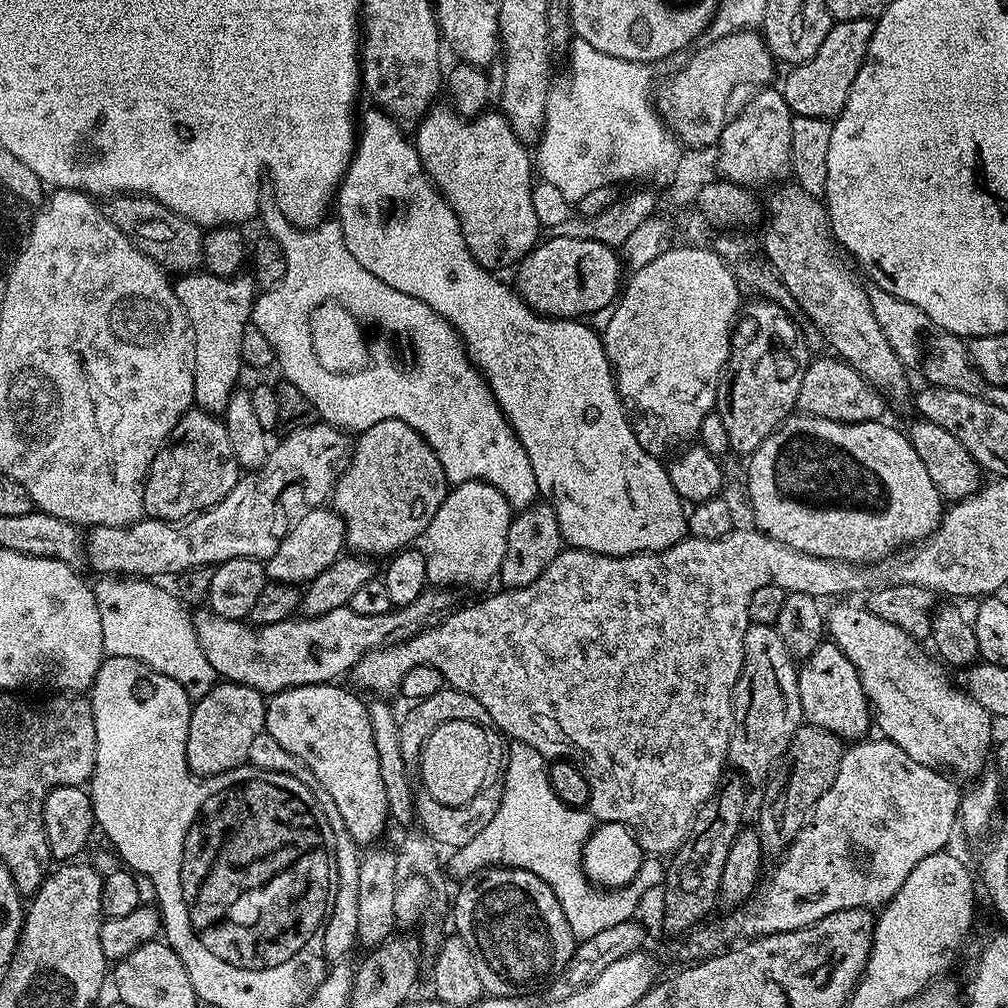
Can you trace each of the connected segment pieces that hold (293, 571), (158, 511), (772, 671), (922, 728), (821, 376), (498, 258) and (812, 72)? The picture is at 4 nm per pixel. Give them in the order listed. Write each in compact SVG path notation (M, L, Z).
M321 506L310 510L293 524L292 529L282 538L278 550L266 562L269 581L278 584L307 585L308 581L318 578L334 561L340 559L346 548L346 529L344 519L331 507Z
M190 410L178 422L174 439L160 449L150 466L144 480L144 511L153 520L186 520L222 502L241 475L223 419L211 412Z
M749 623L744 639L744 665L736 683L736 694L732 697L732 714L732 737L728 743L727 763L745 781L763 781L774 766L779 764L780 757L788 749L788 743L805 723L802 702L798 698L798 668L794 658L786 650L786 642L782 642L782 634L778 634L773 625Z
M836 602L832 609L827 609L826 632L831 643L837 644L842 654L846 654L846 658L850 658L850 662L858 670L858 678L862 682L868 706L872 709L875 727L880 727L879 735L883 739L893 740L898 747L906 750L906 754L910 754L910 758L914 758L914 762L922 762L927 768L947 770L957 777L979 777L985 771L988 747L992 744L992 713L969 696L963 687L951 688L944 681L945 665L931 655L928 657L916 645L919 644L917 637L878 618L867 607L860 605L859 608L856 604L844 603L848 602Z
M835 355L820 356L809 363L806 374L802 374L802 387L798 389L797 409L803 415L830 418L843 424L857 424L880 420L883 417L885 397L847 361Z
M433 106L428 109L423 120L415 125L414 143L425 174L454 210L460 223L462 238L466 238L466 246L470 254L483 268L501 270L500 268L510 267L511 269L519 265L520 261L536 247L541 239L542 229L534 214L533 157L525 144L516 137L512 127L508 125L508 119L499 111L492 111L488 110L481 115L469 118L460 115L451 106L445 106L445 108Z
M835 21L822 46L818 46L818 54L795 65L782 83L782 91L792 113L806 118L835 120L846 106L846 98L850 94L850 86L854 86L854 78L858 78L858 70L862 70L862 62L873 34L873 21Z

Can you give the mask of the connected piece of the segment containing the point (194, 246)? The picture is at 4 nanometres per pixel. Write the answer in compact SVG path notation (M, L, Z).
M116 194L107 205L103 205L102 211L126 238L142 254L149 256L153 262L163 268L168 274L187 274L195 272L204 263L202 246L204 245L204 232L200 225L174 214L162 202L151 200L148 196L139 194Z

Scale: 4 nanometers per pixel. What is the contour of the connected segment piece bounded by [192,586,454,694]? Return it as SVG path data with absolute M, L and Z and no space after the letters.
M432 586L423 592L410 606L396 608L386 614L367 616L366 614L354 614L349 608L330 610L330 614L321 616L305 616L274 622L273 624L249 624L244 620L227 620L210 610L195 613L192 616L192 625L196 627L198 642L202 646L202 652L206 654L210 666L214 666L217 677L233 684L245 684L254 690L265 694L280 692L284 688L297 688L298 686L310 686L311 684L327 684L339 681L343 672L351 673L356 664L375 648L382 648L386 644L399 644L416 636L433 624L440 623L449 612L453 611L452 596L448 590L441 590Z

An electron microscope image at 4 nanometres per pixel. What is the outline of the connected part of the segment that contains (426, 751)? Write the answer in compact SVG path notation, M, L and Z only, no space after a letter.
M451 719L428 736L421 749L418 769L427 795L446 806L472 801L489 779L490 740L479 721Z

